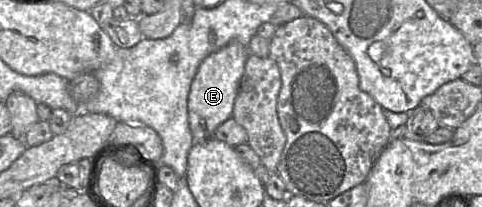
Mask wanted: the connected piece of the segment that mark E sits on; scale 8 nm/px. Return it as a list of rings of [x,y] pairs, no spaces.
[[[232,40],[201,62],[188,95],[188,121],[193,144],[202,144],[214,138],[216,128],[232,117],[234,102],[249,55],[249,46],[247,48],[239,41]]]

